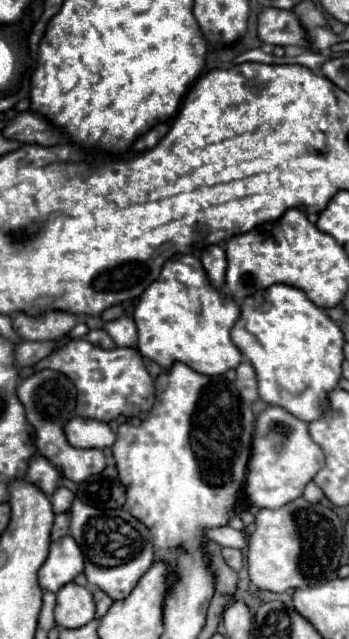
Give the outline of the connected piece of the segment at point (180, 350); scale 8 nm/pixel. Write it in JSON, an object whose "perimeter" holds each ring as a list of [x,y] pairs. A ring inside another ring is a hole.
{"perimeter":[[[191,254],[173,256],[169,258],[169,262],[165,262],[159,278],[145,290],[145,294],[141,294],[139,304],[133,312],[133,318],[139,332],[137,350],[145,358],[157,362],[163,370],[171,368],[175,362],[183,362],[199,374],[219,376],[231,368],[237,368],[243,360],[241,352],[237,350],[237,346],[231,342],[231,336],[229,336],[235,320],[239,318],[239,306],[209,284],[201,262]]]}

